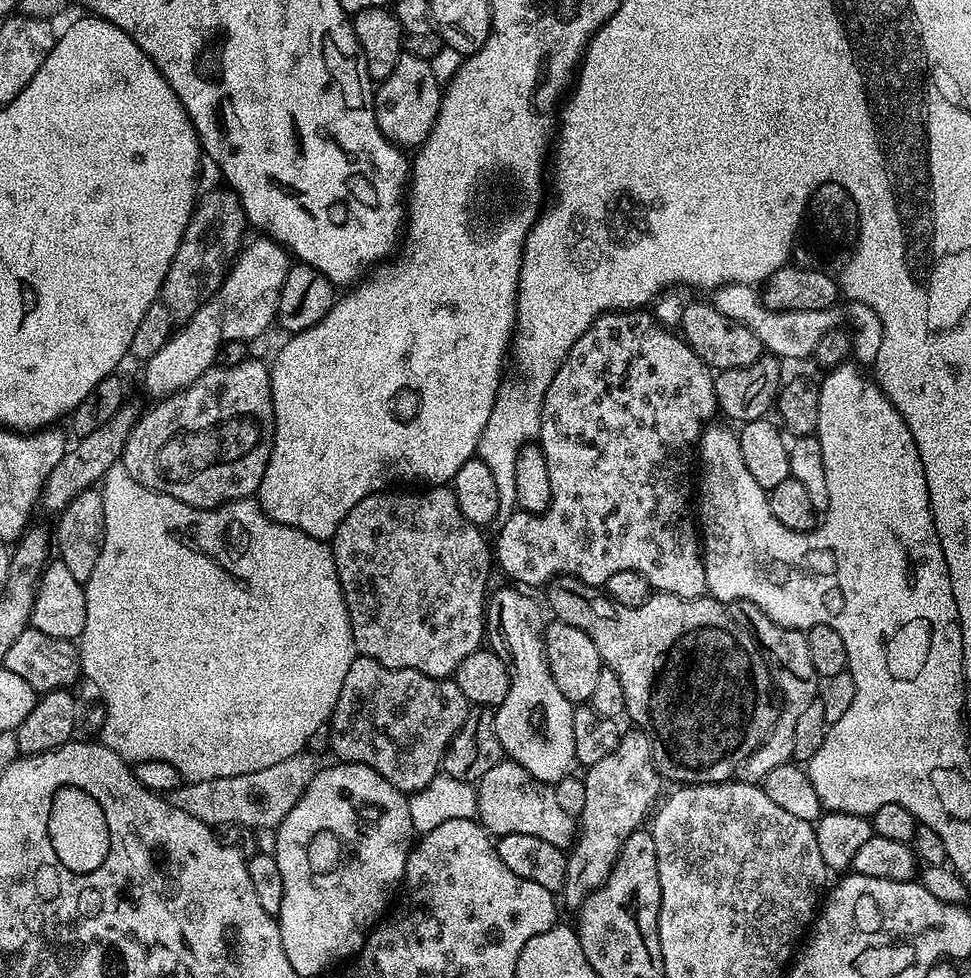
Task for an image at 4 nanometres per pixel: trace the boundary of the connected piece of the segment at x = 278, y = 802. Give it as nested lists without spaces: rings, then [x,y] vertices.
[[[303,751],[286,758],[286,762],[266,766],[266,770],[230,778],[181,783],[179,788],[167,793],[166,799],[168,803],[178,806],[178,810],[190,814],[190,818],[198,818],[198,822],[209,826],[239,826],[244,830],[275,828],[283,822],[286,814],[290,814],[308,783],[316,777],[317,771],[317,757]]]

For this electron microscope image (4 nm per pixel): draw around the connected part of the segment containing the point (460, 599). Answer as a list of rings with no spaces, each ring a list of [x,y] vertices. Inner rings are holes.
[[[428,486],[423,490],[416,490],[420,492],[396,492],[397,490],[385,490],[383,492],[373,492],[371,496],[362,498],[362,502],[358,502],[358,506],[354,506],[354,510],[350,510],[346,514],[346,518],[342,518],[342,522],[337,526],[336,533],[332,535],[330,541],[330,547],[332,550],[332,557],[334,558],[334,566],[338,570],[338,582],[342,586],[342,594],[344,595],[344,601],[348,607],[348,613],[350,614],[350,626],[352,627],[352,637],[354,638],[354,646],[357,653],[366,658],[374,658],[374,662],[382,662],[382,666],[387,668],[401,668],[402,670],[418,670],[422,674],[432,676],[435,680],[443,680],[451,677],[456,671],[456,667],[470,655],[471,652],[477,651],[485,643],[486,640],[486,625],[485,625],[485,613],[486,613],[486,601],[490,596],[490,587],[488,588],[488,575],[491,574],[492,568],[494,572],[494,552],[490,547],[490,540],[483,536],[481,525],[471,524],[466,518],[466,514],[462,514],[462,510],[458,510],[458,502],[456,501],[455,491],[448,486]]]

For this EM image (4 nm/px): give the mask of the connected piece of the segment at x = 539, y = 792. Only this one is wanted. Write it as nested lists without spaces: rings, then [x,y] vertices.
[[[501,758],[482,778],[476,781],[476,816],[493,837],[506,834],[530,834],[550,842],[550,846],[571,849],[577,835],[577,821],[554,798],[554,787],[530,774],[518,762]]]

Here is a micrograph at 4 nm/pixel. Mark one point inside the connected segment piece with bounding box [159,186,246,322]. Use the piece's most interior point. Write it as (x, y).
(212, 242)

